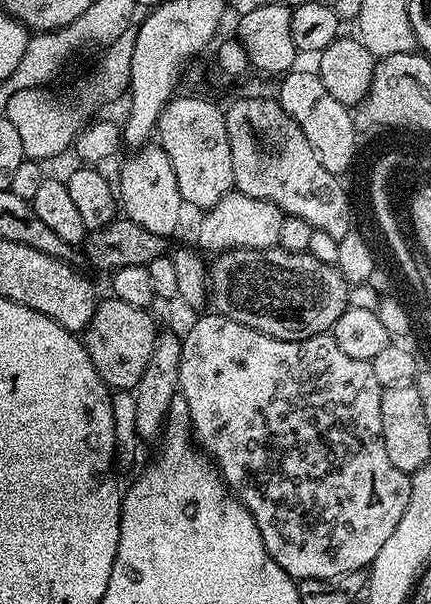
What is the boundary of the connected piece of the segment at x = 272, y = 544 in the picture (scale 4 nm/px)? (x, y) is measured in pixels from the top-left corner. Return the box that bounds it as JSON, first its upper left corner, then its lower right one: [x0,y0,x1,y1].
[179,311,411,582]

